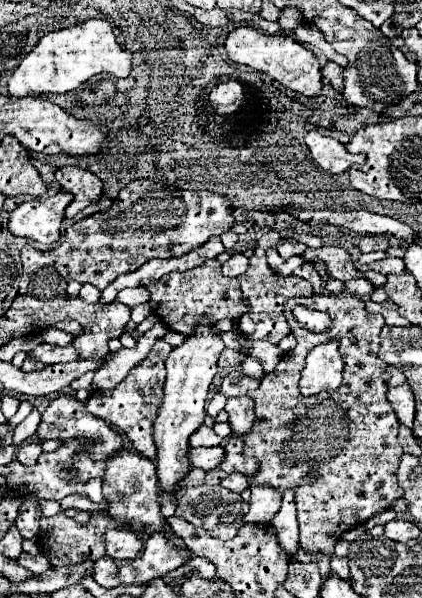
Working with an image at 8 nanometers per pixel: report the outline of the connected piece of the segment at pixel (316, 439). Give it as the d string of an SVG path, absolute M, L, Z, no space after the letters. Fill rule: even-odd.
M311 295L311 297L297 297L289 299L285 307L285 315L293 311L293 307L305 305L305 307L315 307L317 311L327 313L333 319L333 325L327 333L311 333L305 327L299 327L297 321L289 323L291 333L297 337L297 347L291 349L289 353L283 355L275 371L263 377L261 385L251 391L249 395L255 401L255 425L245 437L245 455L255 457L261 463L259 473L251 479L255 483L267 483L279 491L285 489L295 489L295 503L297 503L297 519L299 519L299 545L305 551L321 551L331 555L331 571L339 573L339 577L347 579L347 561L339 559L333 553L335 543L339 537L349 531L355 525L365 523L377 513L383 513L391 507L395 499L403 497L403 489L397 483L397 469L401 463L403 449L397 441L397 429L399 429L399 419L393 411L393 407L387 401L387 389L395 385L405 383L403 371L397 367L387 365L379 357L379 331L385 325L385 319L379 317L377 313L367 313L365 311L365 301L353 295ZM333 337L341 339L341 355L345 370L343 370L343 383L333 395L319 395L319 397L303 397L299 393L299 377L305 367L305 358L309 351ZM307 473L317 473L313 481L307 479Z

